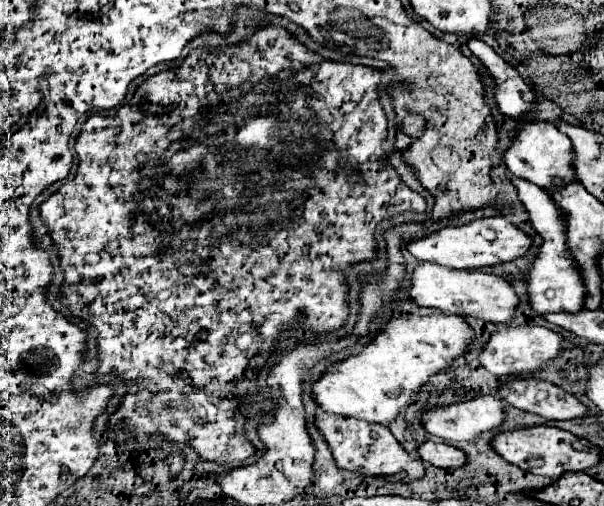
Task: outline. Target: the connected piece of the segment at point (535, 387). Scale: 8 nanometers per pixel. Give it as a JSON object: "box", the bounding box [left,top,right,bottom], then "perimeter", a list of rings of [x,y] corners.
{"box":[499,378,587,420],"perimeter":[[[517,378],[503,382],[499,396],[519,410],[545,416],[547,420],[575,420],[587,412],[575,396],[545,380]]]}

